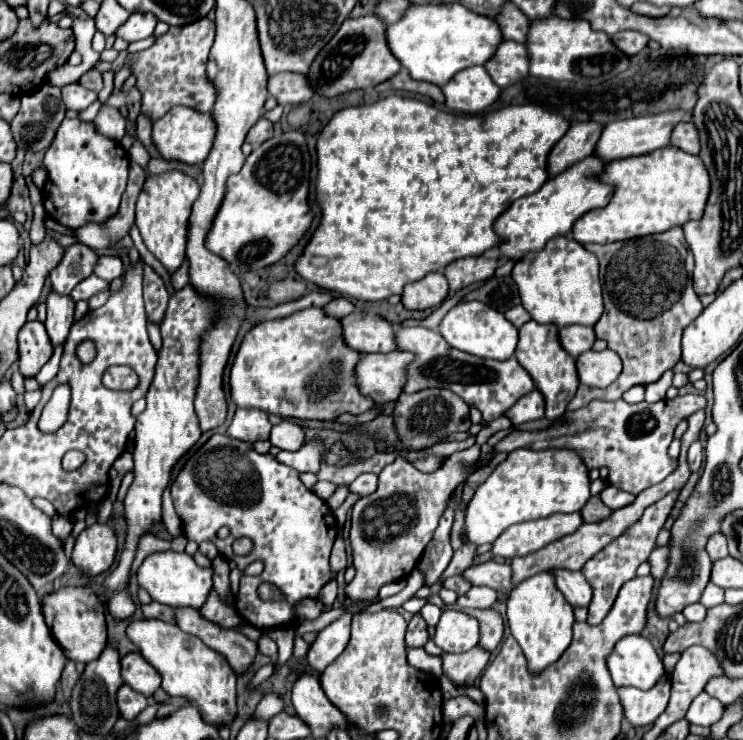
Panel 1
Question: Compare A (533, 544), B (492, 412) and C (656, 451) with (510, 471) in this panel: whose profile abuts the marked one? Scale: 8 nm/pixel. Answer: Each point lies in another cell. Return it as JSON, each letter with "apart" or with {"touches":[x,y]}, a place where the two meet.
{"A":{"touches":[535,519]},"B":"apart","C":{"touches":[553,448]}}

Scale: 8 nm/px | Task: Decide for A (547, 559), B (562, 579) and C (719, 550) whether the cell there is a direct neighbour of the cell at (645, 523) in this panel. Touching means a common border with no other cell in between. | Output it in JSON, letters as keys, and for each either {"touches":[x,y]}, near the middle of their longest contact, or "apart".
{"A":{"touches":[627,527]},"B":{"touches":[590,585]},"C":"apart"}

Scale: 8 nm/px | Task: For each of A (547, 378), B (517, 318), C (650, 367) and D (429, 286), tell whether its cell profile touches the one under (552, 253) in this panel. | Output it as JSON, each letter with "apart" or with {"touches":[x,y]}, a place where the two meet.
{"A":{"touches":[544,323]},"B":{"touches":[526,310]},"C":{"touches":[599,280]},"D":"apart"}

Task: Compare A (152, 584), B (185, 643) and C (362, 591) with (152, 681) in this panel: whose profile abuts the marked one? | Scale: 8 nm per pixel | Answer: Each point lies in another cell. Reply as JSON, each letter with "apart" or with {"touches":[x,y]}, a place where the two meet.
{"A":"apart","B":{"touches":[151,666]},"C":"apart"}

